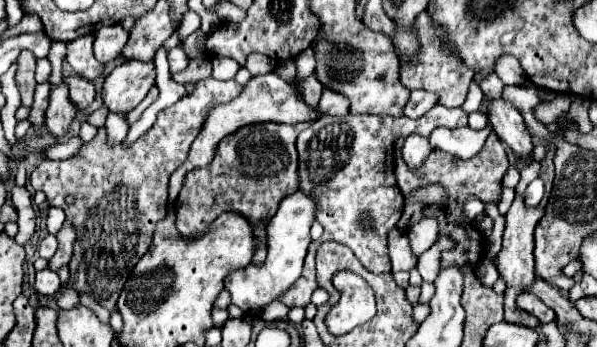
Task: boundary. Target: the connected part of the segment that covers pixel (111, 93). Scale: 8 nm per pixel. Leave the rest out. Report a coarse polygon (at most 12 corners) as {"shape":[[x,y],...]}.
{"shape":[[125,61],[103,83],[103,105],[129,113],[155,85],[155,65]]}

